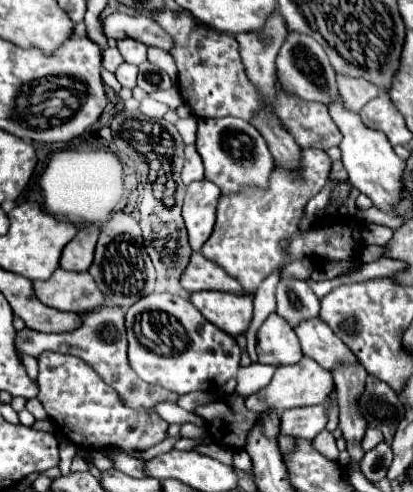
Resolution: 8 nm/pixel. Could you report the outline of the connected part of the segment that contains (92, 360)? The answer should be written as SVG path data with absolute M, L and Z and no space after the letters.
M102 306L100 310L94 310L86 316L82 316L82 326L68 334L42 334L30 328L24 328L16 334L16 350L22 354L38 356L44 350L54 350L62 354L72 354L82 358L86 364L90 364L104 382L108 382L120 398L134 408L154 408L160 402L176 402L178 394L172 394L170 390L162 390L162 386L150 386L138 378L130 370L130 362L126 358L126 328L124 328L124 312L116 306Z

